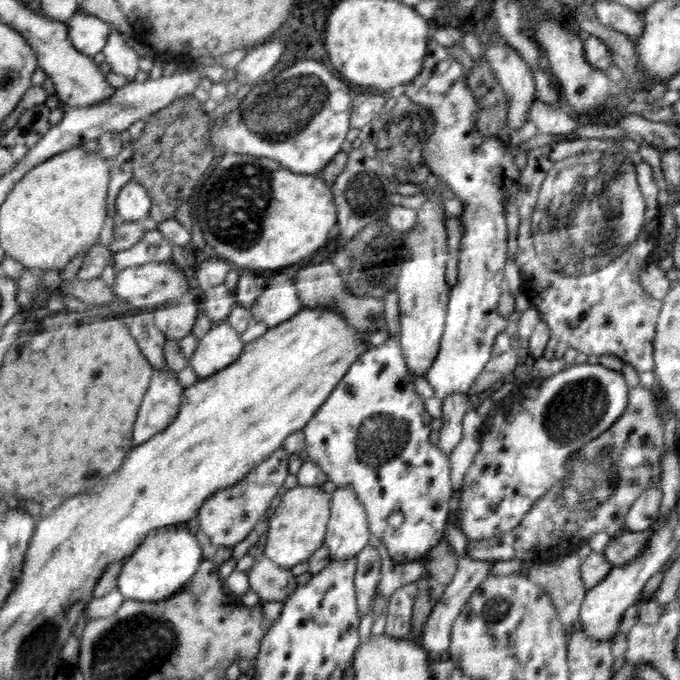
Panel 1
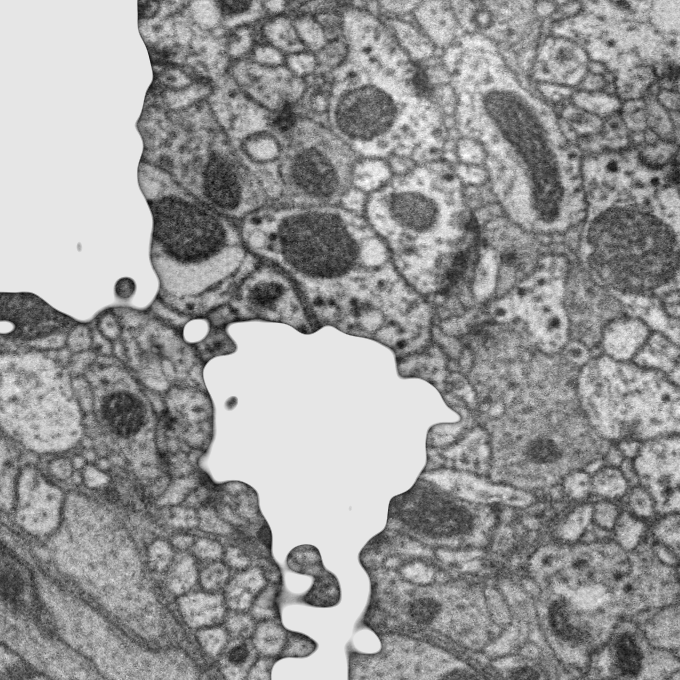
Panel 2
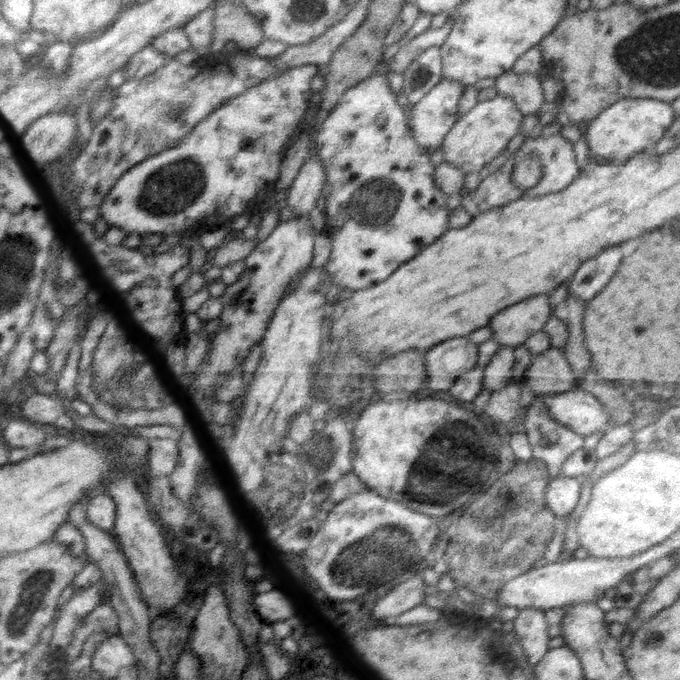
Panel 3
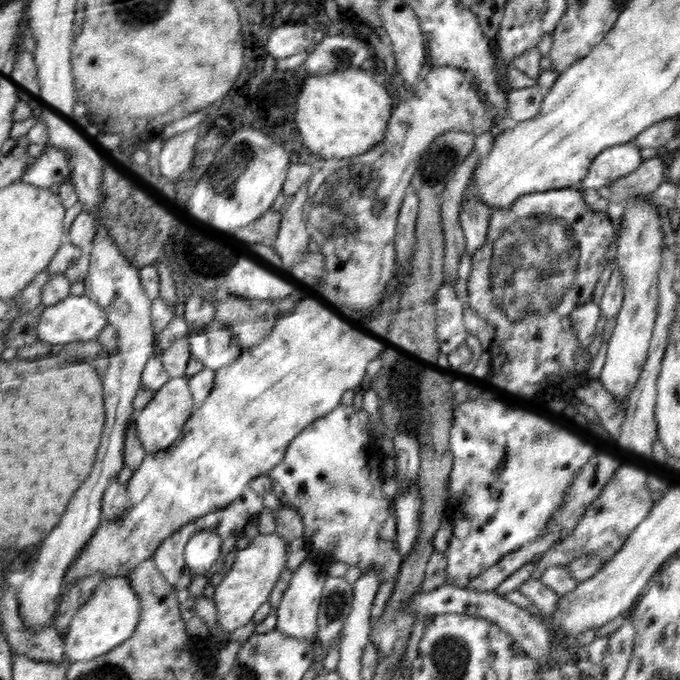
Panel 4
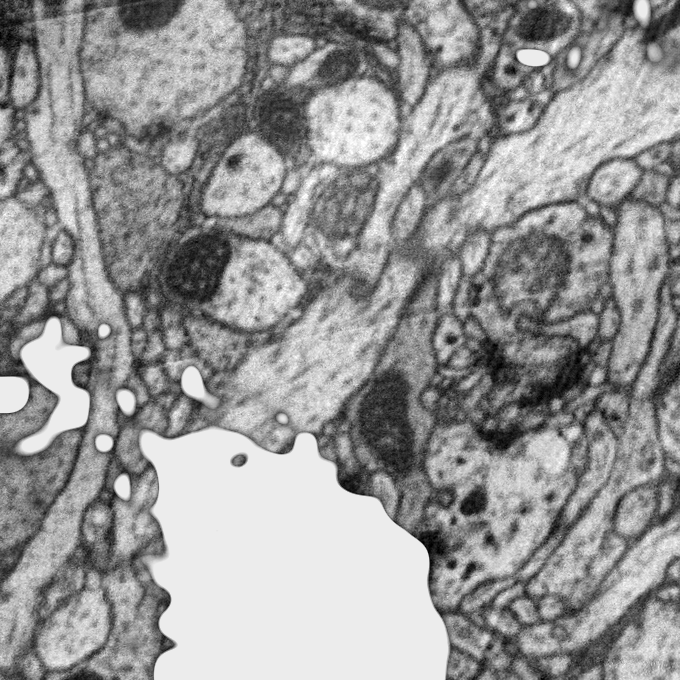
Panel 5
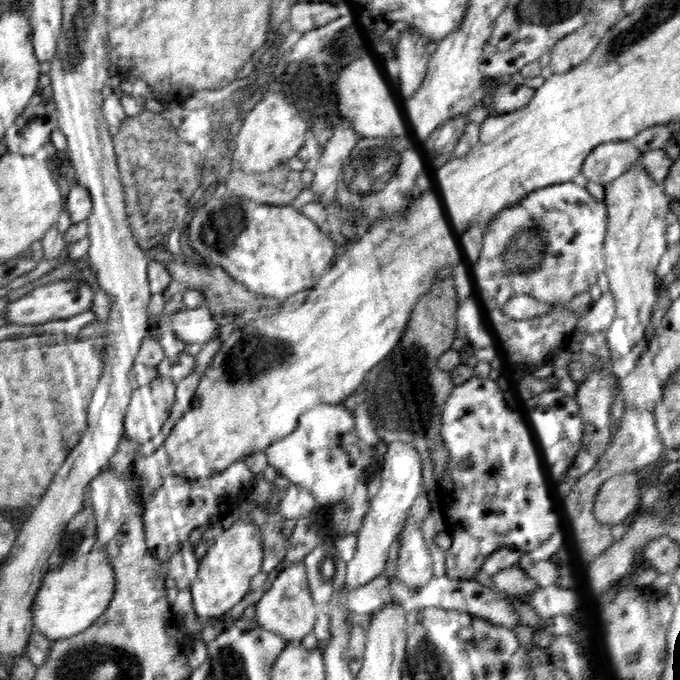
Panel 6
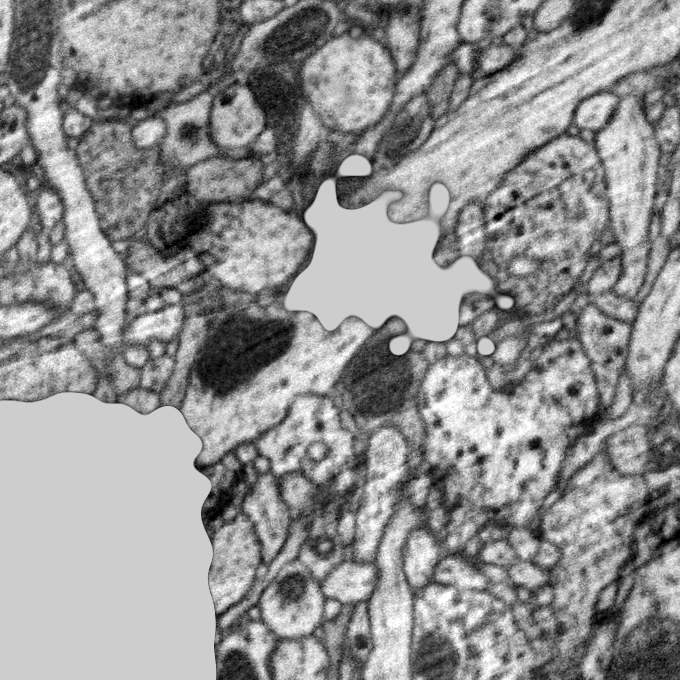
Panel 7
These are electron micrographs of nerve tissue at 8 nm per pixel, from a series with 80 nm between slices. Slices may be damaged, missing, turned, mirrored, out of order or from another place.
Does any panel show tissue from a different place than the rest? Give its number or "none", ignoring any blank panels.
2

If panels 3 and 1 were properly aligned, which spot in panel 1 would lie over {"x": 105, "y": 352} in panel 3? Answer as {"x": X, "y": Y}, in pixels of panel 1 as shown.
{"x": 632, "y": 199}

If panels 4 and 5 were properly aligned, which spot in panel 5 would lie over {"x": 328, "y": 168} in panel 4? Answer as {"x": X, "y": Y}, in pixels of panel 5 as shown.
{"x": 328, "y": 173}

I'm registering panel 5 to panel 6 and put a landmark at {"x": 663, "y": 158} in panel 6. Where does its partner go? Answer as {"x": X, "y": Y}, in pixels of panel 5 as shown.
{"x": 666, "y": 175}

